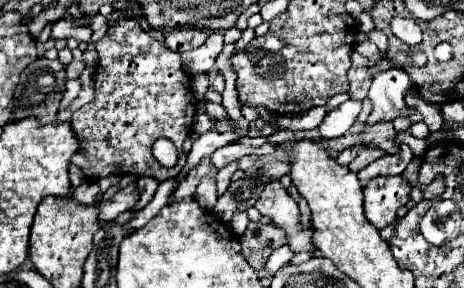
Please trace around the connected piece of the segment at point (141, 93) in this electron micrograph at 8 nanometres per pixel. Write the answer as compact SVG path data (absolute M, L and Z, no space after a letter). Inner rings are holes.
M120 19L120 25L108 29L108 33L96 43L96 51L98 55L120 55L120 63L116 61L100 61L98 69L96 69L96 77L94 77L94 101L80 107L76 113L72 113L72 129L76 131L76 137L80 139L80 147L84 149L84 153L74 155L72 163L78 165L84 173L86 179L96 181L100 177L108 177L108 175L150 175L156 177L158 181L176 177L180 173L180 169L186 163L186 155L182 151L182 143L188 137L188 133L192 131L192 123L194 123L194 105L196 99L190 91L190 75L182 71L180 65L180 55L170 51L164 43L160 43L156 37L152 37L150 33L146 33L136 19ZM166 137L170 139L176 149L178 149L178 163L170 169L166 167L158 167L158 161L152 155L152 145L156 139Z

